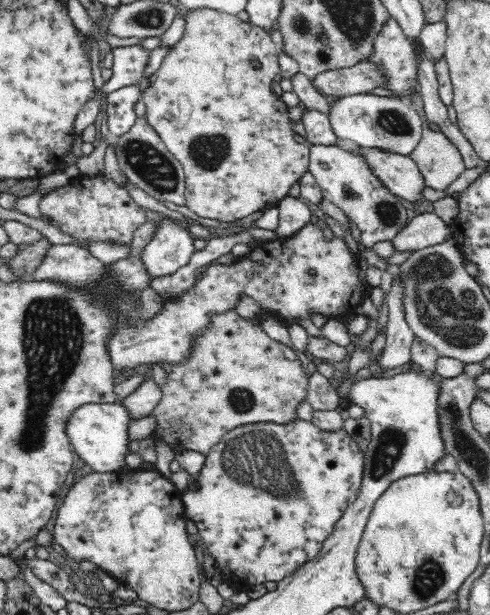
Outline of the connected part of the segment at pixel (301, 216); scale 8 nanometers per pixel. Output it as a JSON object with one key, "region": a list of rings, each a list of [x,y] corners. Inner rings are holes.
{"region":[[[288,195],[277,204],[279,209],[278,227],[272,231],[275,239],[287,238],[298,231],[298,228],[304,227],[306,222],[310,222],[310,210],[298,198]]]}

